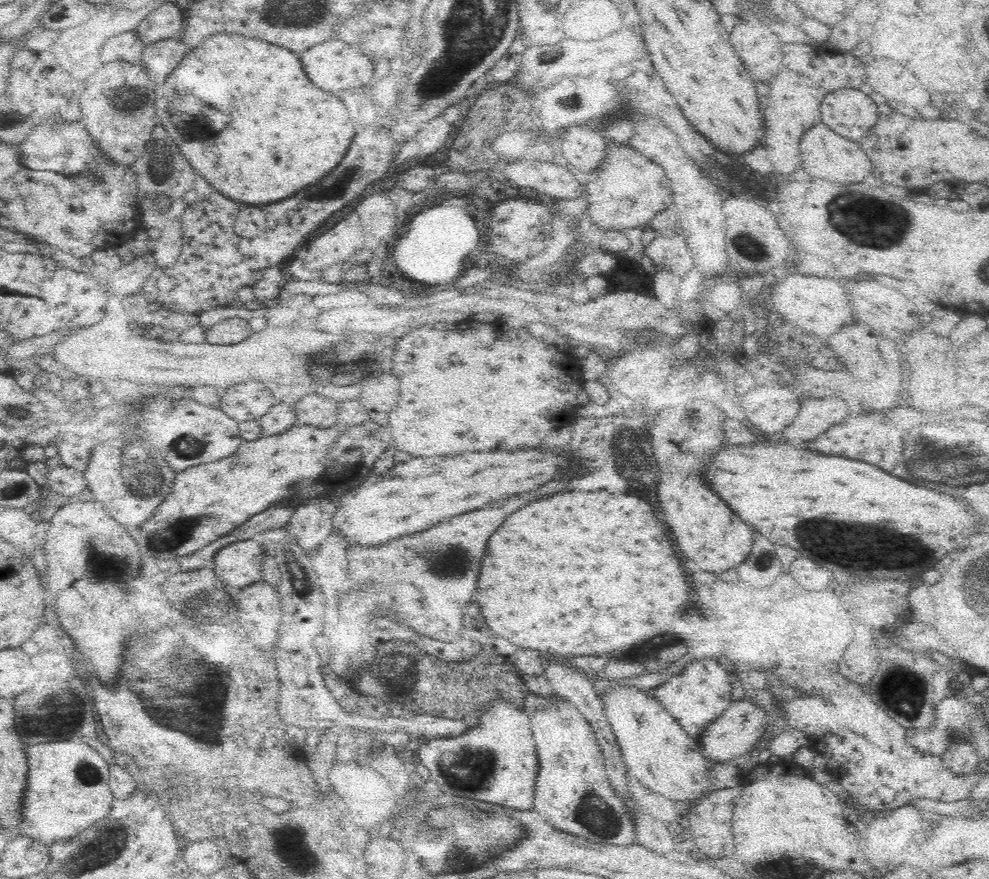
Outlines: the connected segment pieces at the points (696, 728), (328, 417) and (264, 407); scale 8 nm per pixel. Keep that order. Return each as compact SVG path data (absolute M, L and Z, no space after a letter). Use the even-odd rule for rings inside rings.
M714 649L691 656L686 660L686 664L688 665L686 672L683 672L678 676L672 676L668 682L656 686L654 690L647 692L647 688L638 687L638 689L644 690L648 696L658 700L664 707L664 710L667 710L678 720L689 736L698 740L703 728L708 723L711 723L717 716L720 716L720 713L724 712L732 698L739 694L739 687L735 682L734 673L729 673L722 665L721 660Z
M318 394L305 395L296 403L296 420L300 425L330 428L338 423L340 403Z
M253 379L230 385L220 396L221 410L238 422L259 420L277 403L266 385Z

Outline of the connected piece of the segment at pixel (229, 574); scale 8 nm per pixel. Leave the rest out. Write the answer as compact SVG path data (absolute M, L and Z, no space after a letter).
M256 538L238 540L218 550L214 572L232 592L250 586L263 578L264 550Z

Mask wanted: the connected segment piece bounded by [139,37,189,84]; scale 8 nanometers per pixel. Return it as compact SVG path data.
M177 37L163 39L144 45L139 62L152 82L163 83L188 51Z

